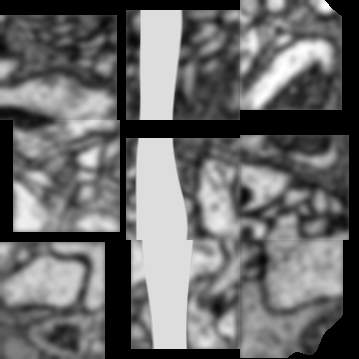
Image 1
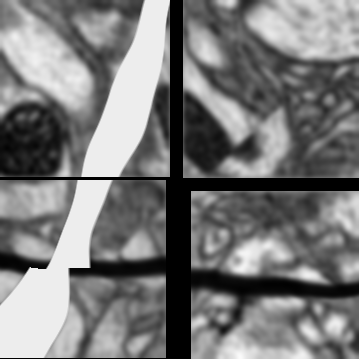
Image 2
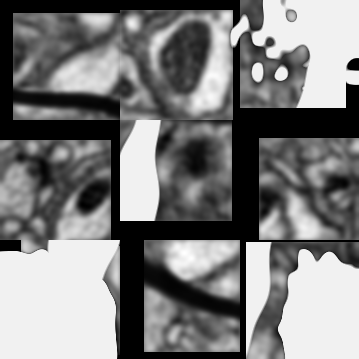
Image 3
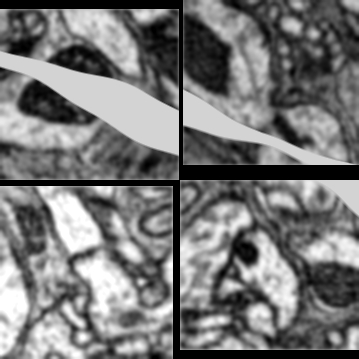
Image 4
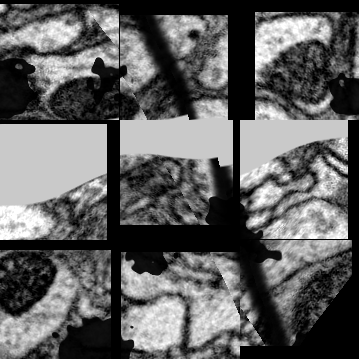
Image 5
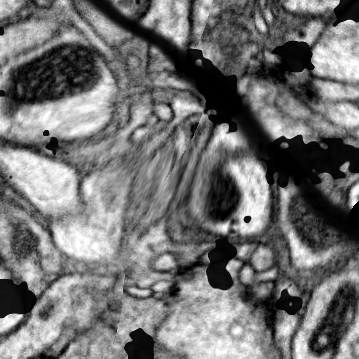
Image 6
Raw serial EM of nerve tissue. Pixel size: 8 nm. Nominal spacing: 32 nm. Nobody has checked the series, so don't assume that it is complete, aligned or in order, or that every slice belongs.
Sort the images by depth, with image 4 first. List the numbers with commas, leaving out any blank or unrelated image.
4, 5, 2, 1, 6, 3

